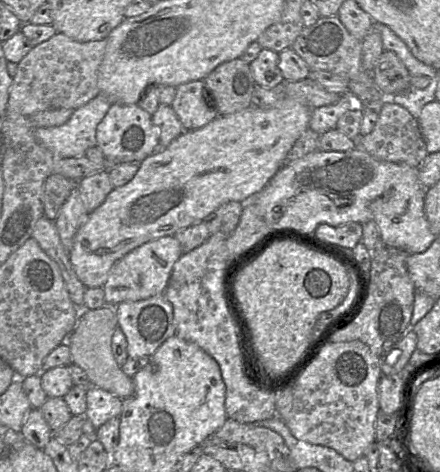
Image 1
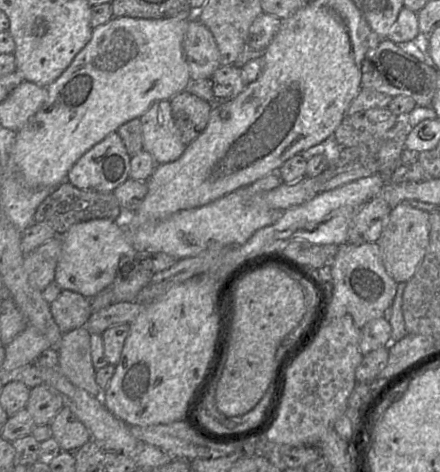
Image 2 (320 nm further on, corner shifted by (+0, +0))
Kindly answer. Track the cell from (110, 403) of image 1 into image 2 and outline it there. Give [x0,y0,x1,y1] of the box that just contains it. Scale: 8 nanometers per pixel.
[49,406,92,452]

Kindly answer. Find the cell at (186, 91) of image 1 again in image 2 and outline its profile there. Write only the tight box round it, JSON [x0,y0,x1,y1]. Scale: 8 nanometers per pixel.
[140,100,187,165]

